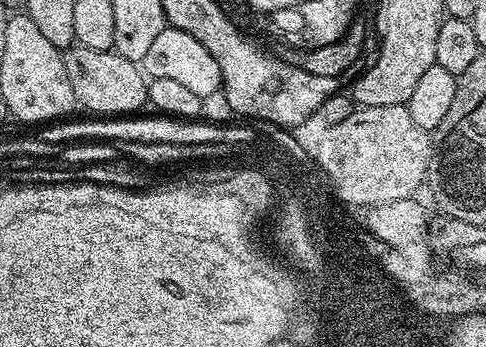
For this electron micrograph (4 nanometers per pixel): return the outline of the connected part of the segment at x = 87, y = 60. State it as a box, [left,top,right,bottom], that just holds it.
[64,45,149,117]

